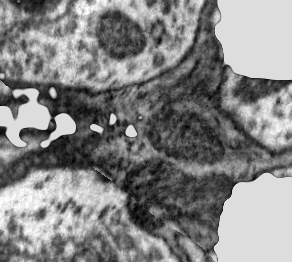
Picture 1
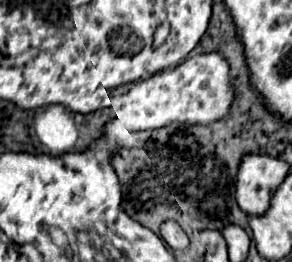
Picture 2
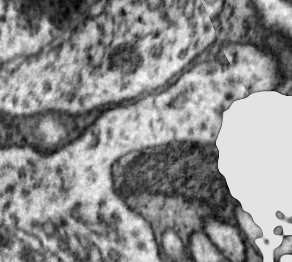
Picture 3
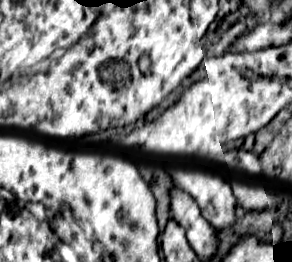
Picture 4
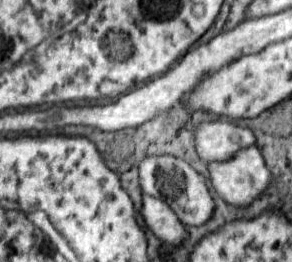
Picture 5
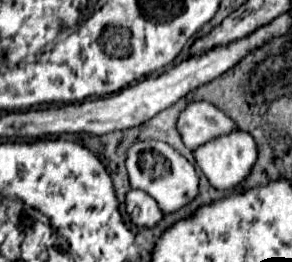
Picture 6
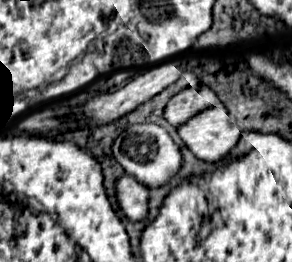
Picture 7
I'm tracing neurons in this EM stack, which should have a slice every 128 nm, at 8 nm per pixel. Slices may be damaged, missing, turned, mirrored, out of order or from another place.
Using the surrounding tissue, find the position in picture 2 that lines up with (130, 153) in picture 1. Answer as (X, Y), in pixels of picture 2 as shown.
(143, 169)

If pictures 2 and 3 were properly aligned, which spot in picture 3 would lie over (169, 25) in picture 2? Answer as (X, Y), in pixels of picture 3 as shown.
(177, 41)

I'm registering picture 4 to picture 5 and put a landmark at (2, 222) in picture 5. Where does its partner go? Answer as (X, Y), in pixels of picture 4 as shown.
(9, 208)

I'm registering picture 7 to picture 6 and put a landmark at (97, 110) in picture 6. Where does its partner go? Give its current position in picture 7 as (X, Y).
(100, 106)

